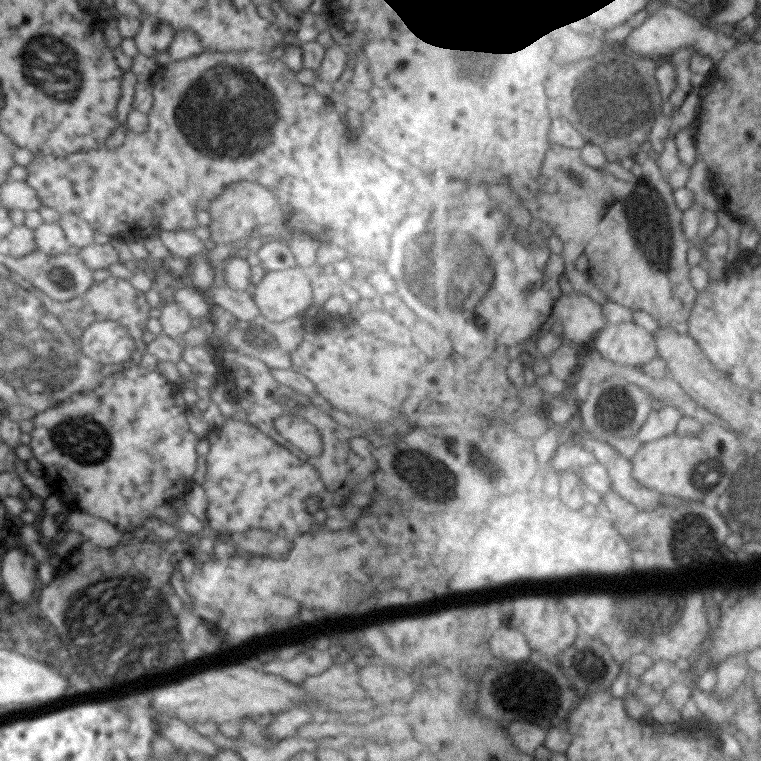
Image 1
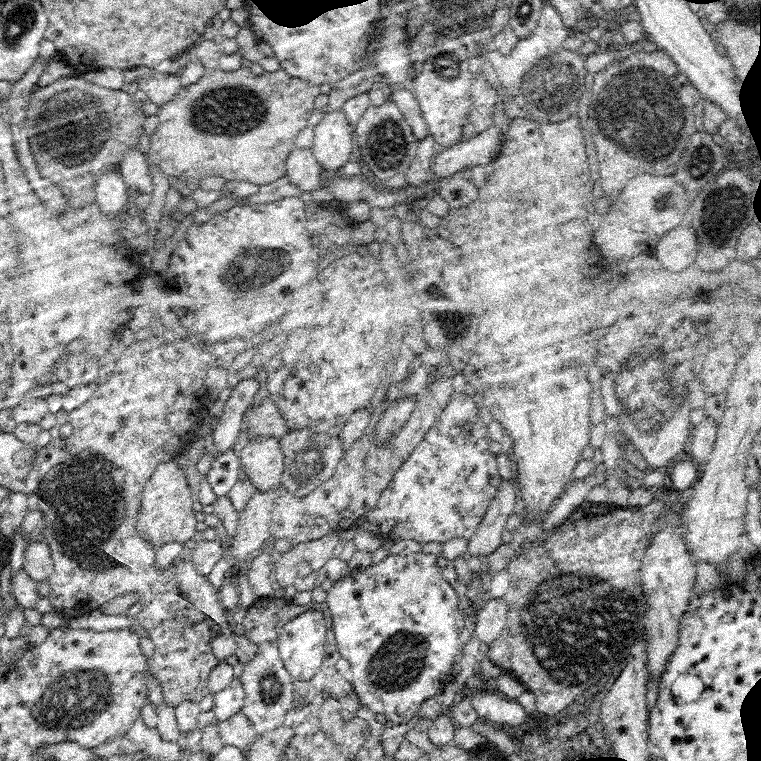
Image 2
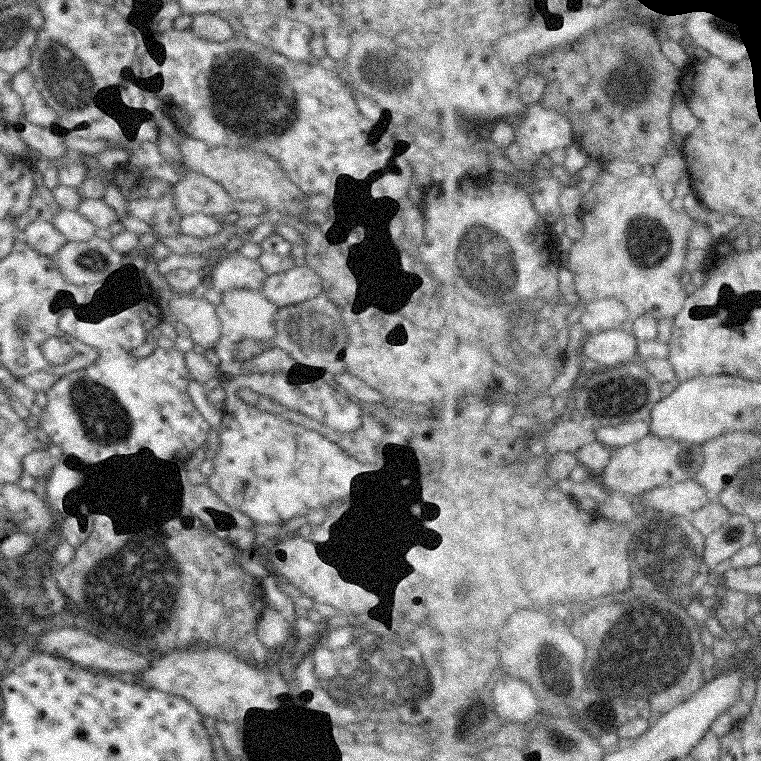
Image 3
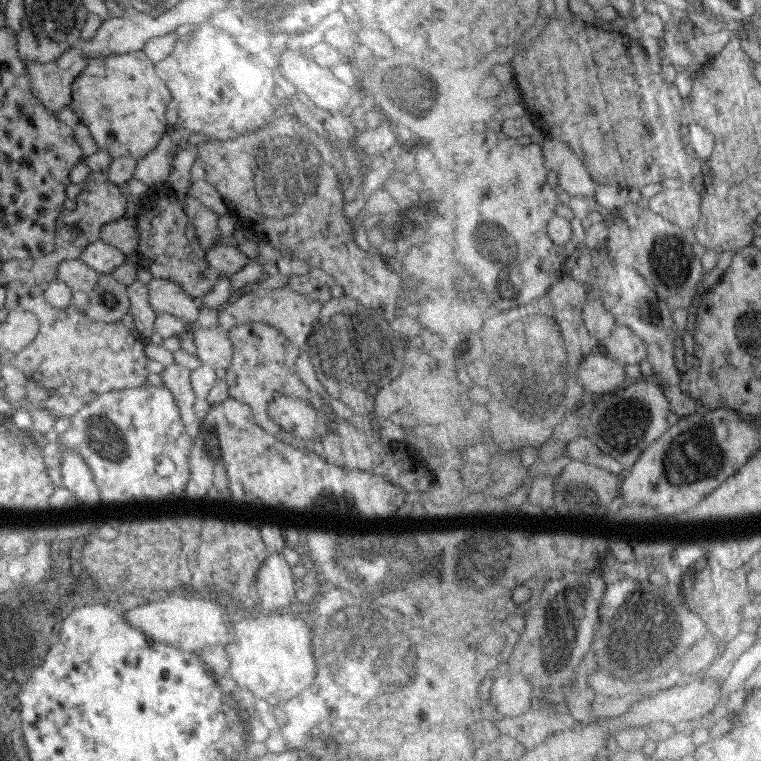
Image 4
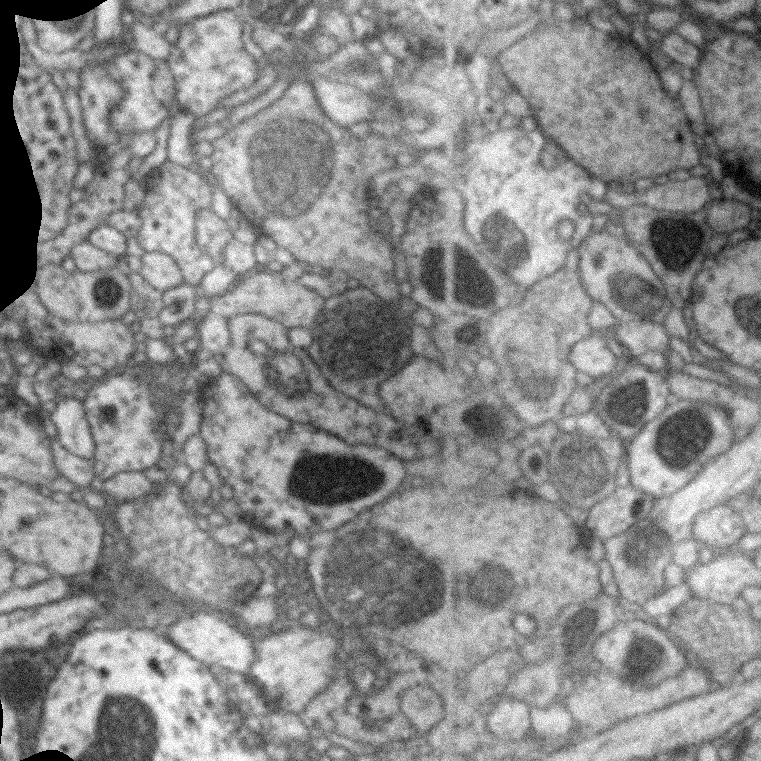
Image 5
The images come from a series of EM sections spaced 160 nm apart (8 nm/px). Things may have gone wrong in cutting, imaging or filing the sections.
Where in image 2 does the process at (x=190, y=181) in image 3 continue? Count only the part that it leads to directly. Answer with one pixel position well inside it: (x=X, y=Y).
(x=195, y=590)

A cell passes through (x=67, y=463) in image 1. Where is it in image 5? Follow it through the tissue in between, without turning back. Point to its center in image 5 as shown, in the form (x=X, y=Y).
(x=124, y=413)

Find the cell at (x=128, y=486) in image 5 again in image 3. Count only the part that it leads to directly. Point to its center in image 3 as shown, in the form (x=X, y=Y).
(x=201, y=500)

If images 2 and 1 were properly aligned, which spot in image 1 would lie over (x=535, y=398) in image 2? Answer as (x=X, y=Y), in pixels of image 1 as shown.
(x=372, y=557)

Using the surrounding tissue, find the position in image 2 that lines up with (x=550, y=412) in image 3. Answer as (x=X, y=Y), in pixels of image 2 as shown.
(x=401, y=203)

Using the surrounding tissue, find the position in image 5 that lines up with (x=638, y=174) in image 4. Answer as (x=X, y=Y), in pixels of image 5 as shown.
(x=638, y=164)

